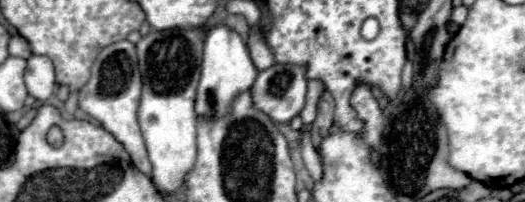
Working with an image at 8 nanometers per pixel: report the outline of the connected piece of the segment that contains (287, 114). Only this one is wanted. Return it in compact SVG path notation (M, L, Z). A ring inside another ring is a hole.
M273 65L259 71L253 87L253 103L273 121L289 123L305 107L307 65Z

